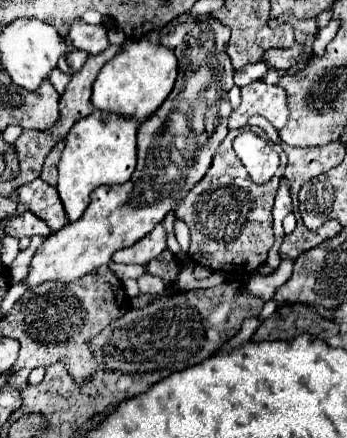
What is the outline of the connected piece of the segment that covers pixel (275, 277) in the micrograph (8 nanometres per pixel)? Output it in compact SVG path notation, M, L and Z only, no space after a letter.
M288 259L288 261L282 261L280 267L270 273L270 275L260 275L260 273L252 273L248 279L246 279L246 287L248 291L252 291L254 295L258 295L262 301L270 301L274 291L286 281L286 277L292 273L292 267L294 267L294 259Z

